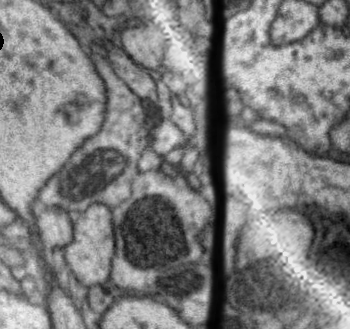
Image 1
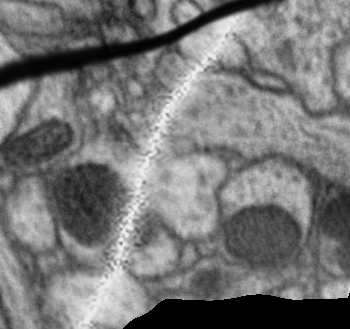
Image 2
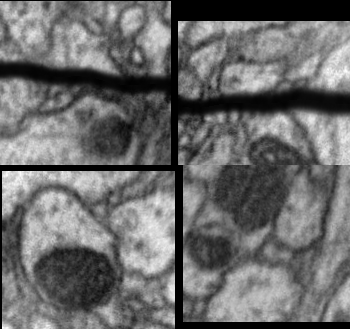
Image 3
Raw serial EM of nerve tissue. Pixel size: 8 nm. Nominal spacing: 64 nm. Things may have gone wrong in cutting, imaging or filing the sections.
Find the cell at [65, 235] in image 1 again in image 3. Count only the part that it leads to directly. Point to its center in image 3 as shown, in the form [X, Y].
[320, 168]

